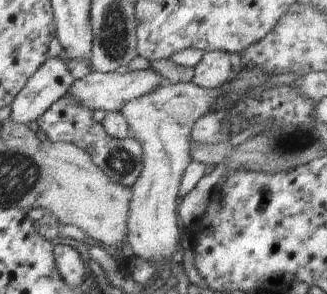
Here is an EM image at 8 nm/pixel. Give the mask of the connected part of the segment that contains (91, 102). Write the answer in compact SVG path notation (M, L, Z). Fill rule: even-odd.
M153 68L129 71L123 75L117 72L100 73L91 71L87 76L73 81L69 94L75 97L80 105L92 111L118 111L126 102L153 92L157 87L162 86L163 83L165 83L165 79Z

